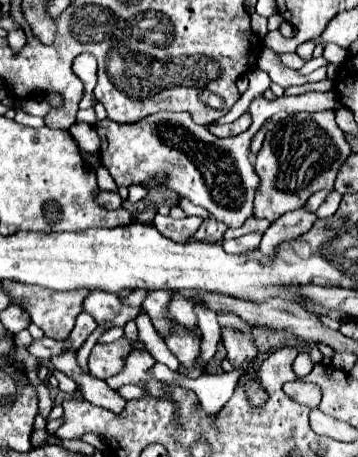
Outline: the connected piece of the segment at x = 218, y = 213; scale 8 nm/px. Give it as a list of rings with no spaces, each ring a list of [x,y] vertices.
[[[307,92],[303,96],[282,96],[273,102],[265,96],[257,96],[249,104],[253,116],[249,132],[225,140],[213,136],[205,126],[193,124],[187,112],[159,112],[147,116],[137,124],[117,124],[105,118],[95,124],[95,130],[101,136],[99,158],[101,166],[109,170],[117,186],[149,182],[155,172],[165,170],[169,174],[169,180],[165,182],[167,188],[175,190],[179,196],[189,198],[193,204],[207,208],[215,220],[225,222],[229,228],[239,228],[247,218],[253,216],[253,200],[259,188],[259,176],[253,164],[249,162],[249,144],[255,132],[263,126],[263,122],[277,114],[285,119],[302,111],[317,112],[339,106],[341,102],[337,100],[335,92]]]

